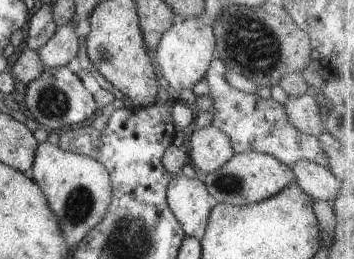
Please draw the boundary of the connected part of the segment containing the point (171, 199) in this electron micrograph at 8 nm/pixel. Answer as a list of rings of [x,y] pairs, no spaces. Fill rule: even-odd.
[[[180,173],[168,183],[168,207],[186,236],[194,236],[199,240],[204,237],[212,209],[210,197],[206,185],[197,177],[188,178]]]

